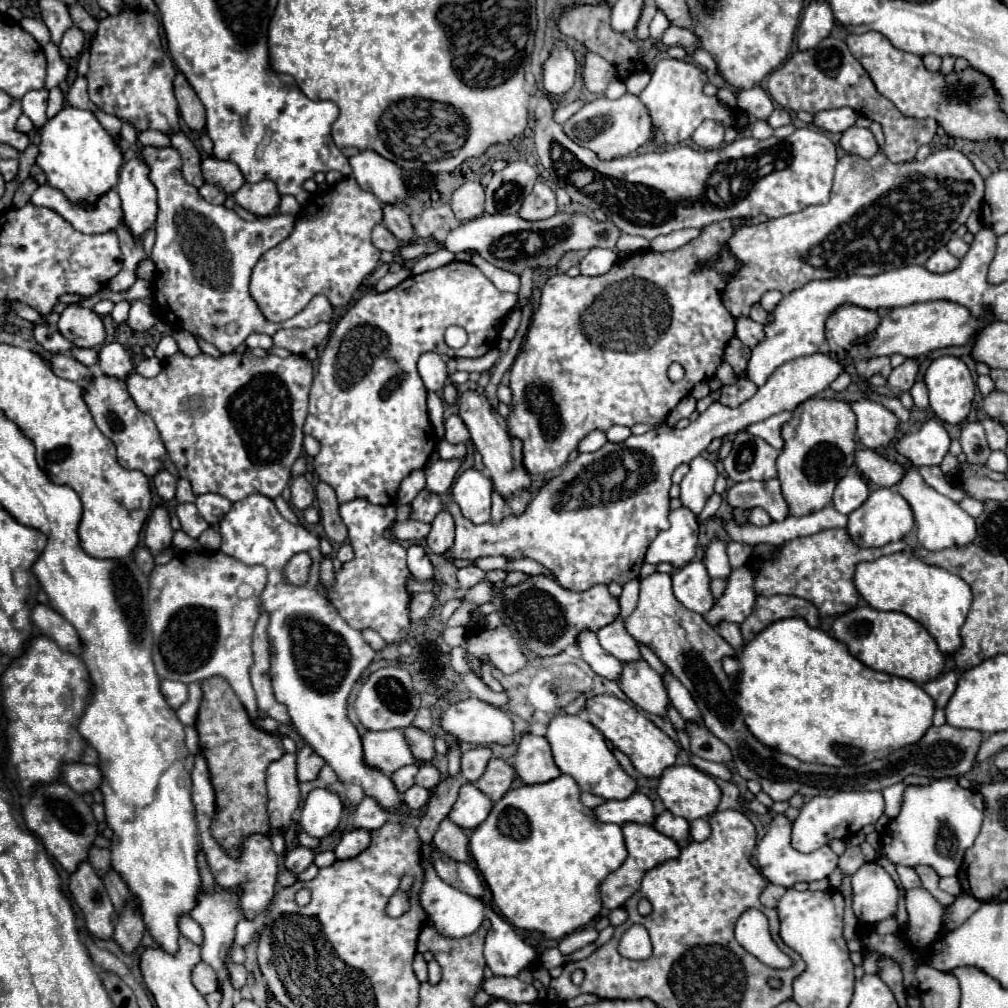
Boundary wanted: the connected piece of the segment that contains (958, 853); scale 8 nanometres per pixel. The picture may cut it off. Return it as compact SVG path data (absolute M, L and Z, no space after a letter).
M938 779L932 785L910 785L902 811L882 833L882 847L894 865L928 865L940 877L956 875L964 851L972 847L984 819L984 799L978 791L958 787L956 779Z

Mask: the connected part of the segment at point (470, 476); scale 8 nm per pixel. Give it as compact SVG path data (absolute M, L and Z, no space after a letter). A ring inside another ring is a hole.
M476 469L464 471L452 487L452 497L460 505L462 515L476 525L490 521L490 495L492 481Z

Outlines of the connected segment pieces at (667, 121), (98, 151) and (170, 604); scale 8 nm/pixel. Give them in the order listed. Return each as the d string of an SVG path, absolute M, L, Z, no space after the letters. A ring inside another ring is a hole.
M662 59L660 63L654 65L652 69L652 79L648 83L648 87L640 93L640 101L646 105L652 125L654 125L654 135L652 135L652 143L654 145L676 145L682 143L686 139L692 137L694 129L706 121L706 119L714 119L718 123L722 123L726 129L736 125L738 119L738 109L730 109L730 107L720 107L718 97L708 97L702 93L702 87L706 85L706 75L694 67L692 63L686 61L678 61L678 59Z
M68 105L44 125L36 165L44 171L50 187L62 191L74 205L92 209L98 199L118 183L118 171L122 165L120 139L110 135L92 111Z
M200 551L200 553L188 553L184 557L174 557L166 565L156 565L150 575L150 625L154 633L154 665L160 679L174 679L182 683L194 683L202 681L214 675L224 677L242 705L248 709L250 717L258 717L256 707L256 695L250 683L250 667L254 663L252 659L252 631L256 625L256 619L262 611L260 595L266 587L268 571L262 565L244 565L238 559L224 555L222 551ZM242 585L248 585L252 589L252 597L240 597L238 589Z

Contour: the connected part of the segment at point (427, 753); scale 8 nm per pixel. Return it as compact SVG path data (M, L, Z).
M412 725L404 729L404 735L406 735L406 739L408 739L408 745L410 745L410 749L412 749L416 761L420 761L420 763L430 763L432 757L436 755L432 735L426 733L426 731L420 731L420 729L412 727Z

